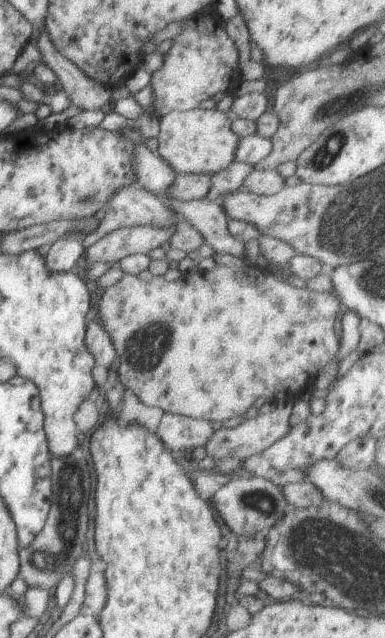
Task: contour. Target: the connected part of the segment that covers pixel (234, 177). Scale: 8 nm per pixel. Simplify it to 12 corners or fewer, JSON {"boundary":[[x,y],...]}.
{"boundary":[[233,161],[212,174],[205,199],[220,202],[243,189],[243,180],[252,169]]}

